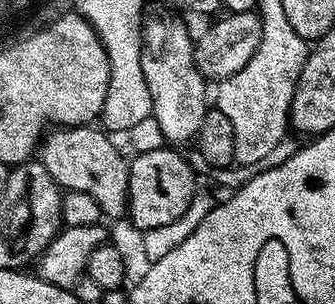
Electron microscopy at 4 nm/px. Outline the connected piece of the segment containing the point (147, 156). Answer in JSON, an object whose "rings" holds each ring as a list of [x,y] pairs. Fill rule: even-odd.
{"rings":[[[179,149],[148,150],[135,159],[131,159],[128,167],[130,184],[128,185],[127,217],[137,227],[145,232],[171,224],[186,212],[191,204],[191,198],[198,191],[196,174],[192,166],[179,154]]]}

